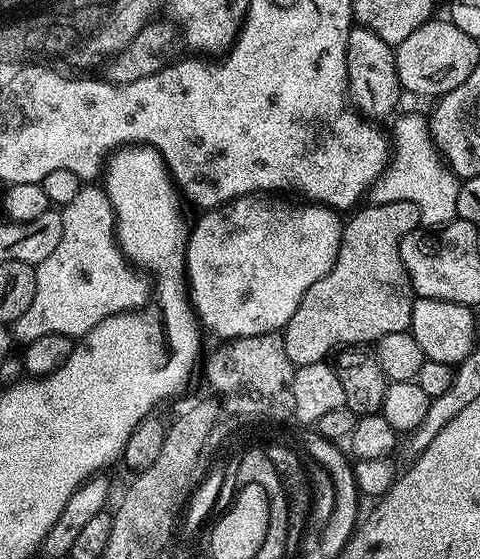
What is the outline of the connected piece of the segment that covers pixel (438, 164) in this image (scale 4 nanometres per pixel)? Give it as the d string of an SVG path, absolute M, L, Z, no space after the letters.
M409 113L397 121L391 133L391 156L373 181L367 193L372 204L410 201L421 208L421 223L425 227L448 225L457 217L455 203L459 200L459 179L443 164L437 144L429 133L429 122L417 113Z

